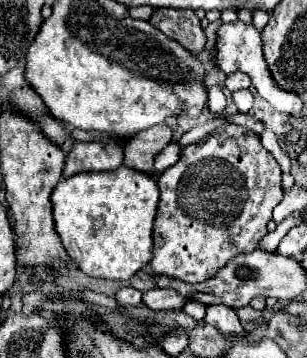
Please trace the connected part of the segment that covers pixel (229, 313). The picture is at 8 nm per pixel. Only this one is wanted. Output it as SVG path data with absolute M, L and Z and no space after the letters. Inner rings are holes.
M225 304L207 306L205 322L209 322L211 326L217 326L219 330L223 330L225 336L231 336L231 334L243 336L245 334L245 330L243 330L243 326L241 326L235 310L229 308L229 306L225 306Z

